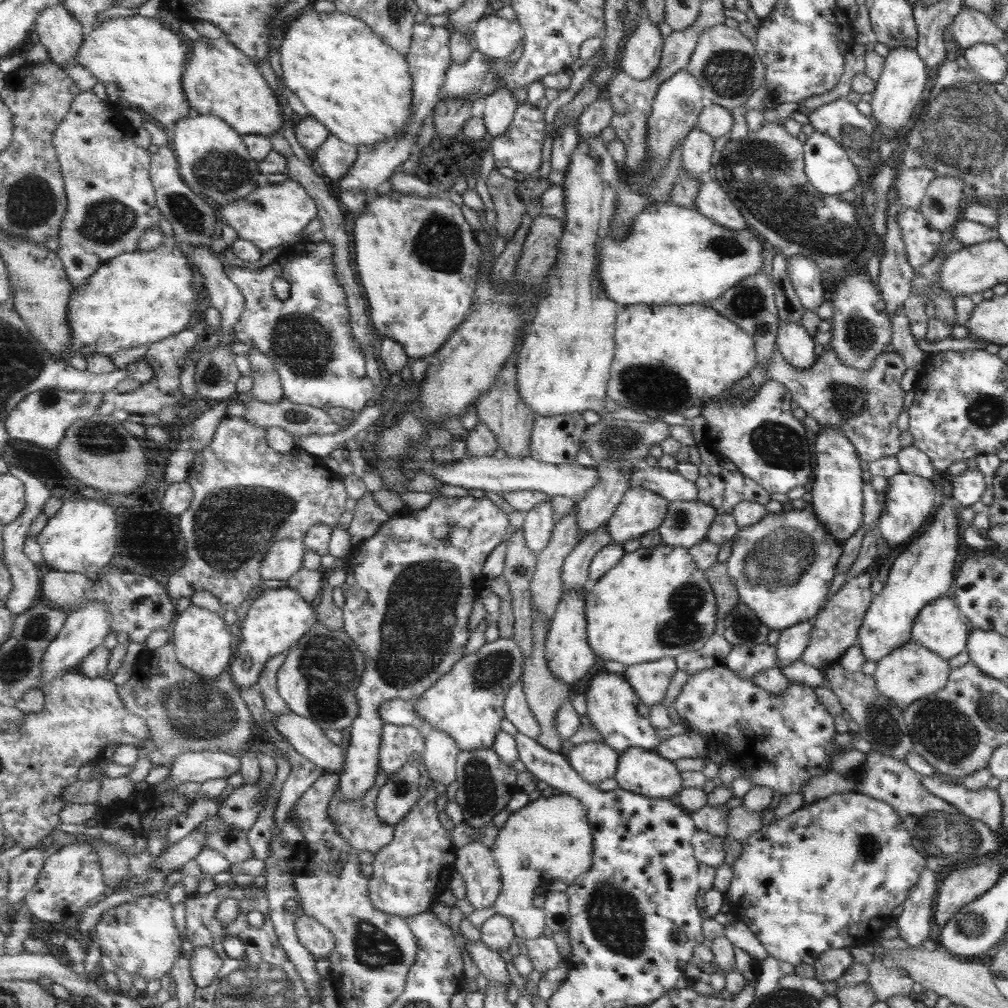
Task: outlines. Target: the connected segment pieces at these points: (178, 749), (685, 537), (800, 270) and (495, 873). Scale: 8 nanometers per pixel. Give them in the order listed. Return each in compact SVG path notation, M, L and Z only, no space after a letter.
M172 640L154 651L146 649L145 653L140 654L130 679L124 685L117 687L126 708L143 717L150 728L150 739L135 745L138 753L141 756L148 756L153 766L163 764L171 768L173 760L186 752L217 752L227 748L241 750L243 744L251 740L254 717L247 703L243 701L239 685L234 681L230 667L227 667L218 679L202 677L178 660L176 646Z
M699 499L678 500L670 503L666 519L657 530L665 545L687 550L706 540L717 509Z
M793 255L786 260L786 267L788 281L793 287L801 306L804 309L816 312L815 308L824 301L818 266L807 257Z
M471 841L469 844L456 851L456 870L465 879L467 886L467 897L473 910L483 910L483 908L494 908L502 888L502 874L499 870L494 852L491 848L483 846L481 841Z

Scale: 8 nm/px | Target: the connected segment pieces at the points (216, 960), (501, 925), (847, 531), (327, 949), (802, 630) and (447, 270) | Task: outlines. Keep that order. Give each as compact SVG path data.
M194 946L190 970L196 985L201 988L211 986L214 980L218 979L223 964L223 958L219 957L215 950L204 946Z
M499 914L493 915L487 919L479 928L480 939L487 948L491 948L493 952L508 951L509 944L515 942L516 933L509 918Z
M821 427L815 436L815 470L807 488L811 493L809 506L814 510L816 519L823 525L825 532L841 547L862 522L862 486L860 460L845 436L835 427Z
M299 913L299 920L297 920L297 935L299 941L307 948L315 959L328 959L329 955L335 950L335 936L315 918Z
M808 621L793 624L780 630L775 643L775 664L779 670L782 666L800 658L806 647L811 623Z
M391 190L386 195L371 195L369 201L363 209L362 215L355 221L354 226L354 251L356 256L356 269L362 285L365 287L367 298L369 299L370 317L373 327L380 337L389 337L403 345L405 352L410 356L411 360L416 358L430 359L446 342L452 337L454 332L458 330L460 324L472 317L473 304L475 304L475 292L479 279L479 264L481 264L481 245L478 243L474 230L469 226L469 222L465 220L460 206L455 204L449 197L443 195L431 195L429 198L420 196L411 196L402 192Z

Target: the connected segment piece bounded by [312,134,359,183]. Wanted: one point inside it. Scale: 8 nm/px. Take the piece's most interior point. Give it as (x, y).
(335, 156)

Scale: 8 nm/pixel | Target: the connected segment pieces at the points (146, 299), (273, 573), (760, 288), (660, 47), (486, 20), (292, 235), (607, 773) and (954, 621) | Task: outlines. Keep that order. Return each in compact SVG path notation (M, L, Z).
M162 217L160 222L162 223L161 227L163 232L167 236L167 239L161 246L158 246L155 250L137 250L135 252L126 252L122 255L116 256L109 262L102 264L102 266L95 271L95 274L90 276L90 282L87 283L85 287L74 288L69 304L70 325L74 331L74 343L72 344L70 355L82 354L87 358L89 355L93 354L115 354L115 352L119 352L119 350L137 348L137 346L141 346L141 344L150 346L153 343L158 343L159 341L169 339L171 335L178 335L179 332L187 328L187 324L189 324L189 320L191 320L191 314L193 314L193 312L195 312L195 308L197 308L197 302L201 302L201 300L199 300L199 290L195 290L197 284L195 284L195 272L193 272L194 264L192 264L192 255L189 253L189 247L181 244L177 240L173 225L167 221L167 218Z
M279 540L265 556L260 568L264 580L288 581L304 567L306 545L301 540Z
M758 270L756 274L746 276L740 280L733 288L728 288L715 300L710 300L707 304L716 309L727 320L734 321L743 332L748 333L754 341L754 349L757 352L757 362L750 370L748 378L753 385L760 385L764 380L764 364L772 355L772 350L776 346L774 338L776 335L778 318L776 306L774 305L774 294L772 284L766 275Z
M644 15L638 29L623 44L617 62L619 69L635 80L648 80L662 64L665 43L657 25Z
M495 13L487 14L469 30L475 48L493 59L513 54L519 42L525 41L524 33L519 21L507 20Z
M287 179L285 182L264 187L257 187L250 195L238 202L217 206L220 221L230 225L240 238L254 242L263 253L282 244L294 245L308 240L303 230L315 220L319 214L316 200L297 180Z
M584 742L565 753L571 766L594 786L616 776L621 755L605 742Z
M948 596L936 598L927 603L913 619L910 630L910 640L915 644L923 645L928 651L934 652L943 660L953 658L963 651L968 640L970 627L961 616L957 605Z

